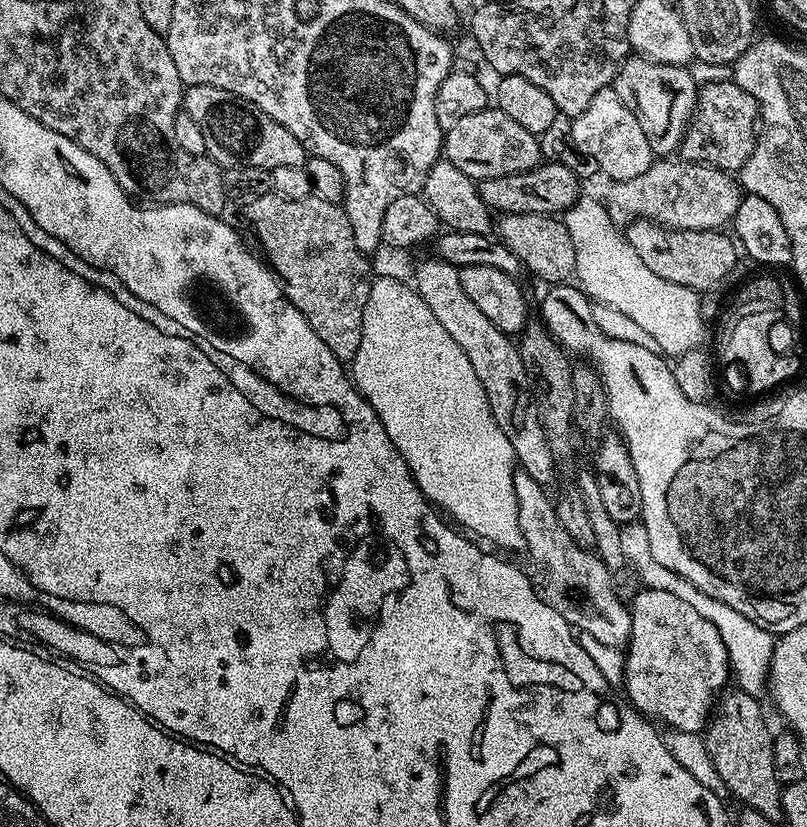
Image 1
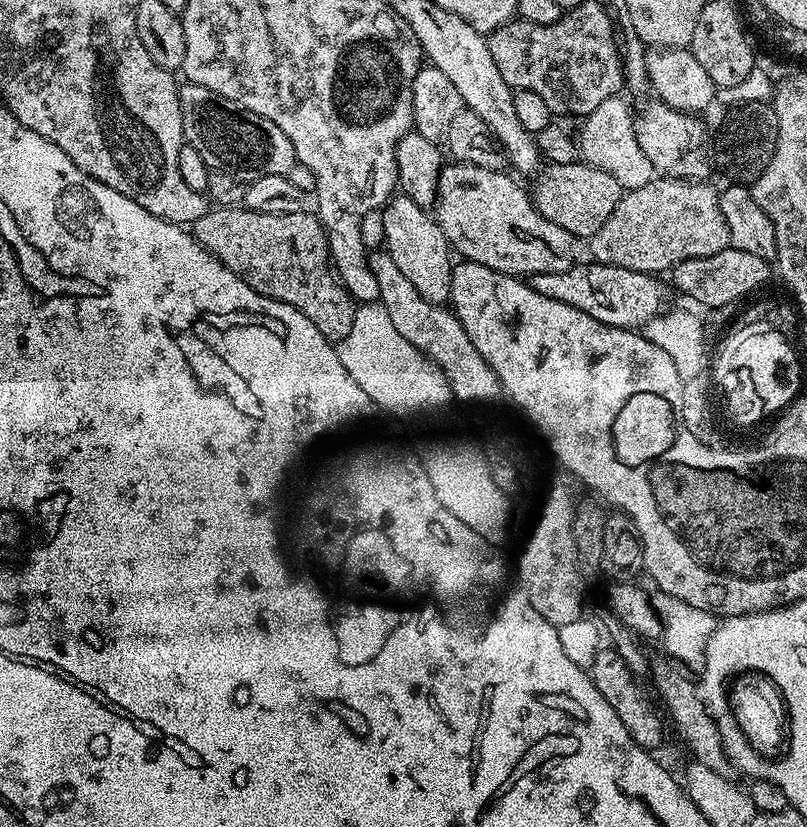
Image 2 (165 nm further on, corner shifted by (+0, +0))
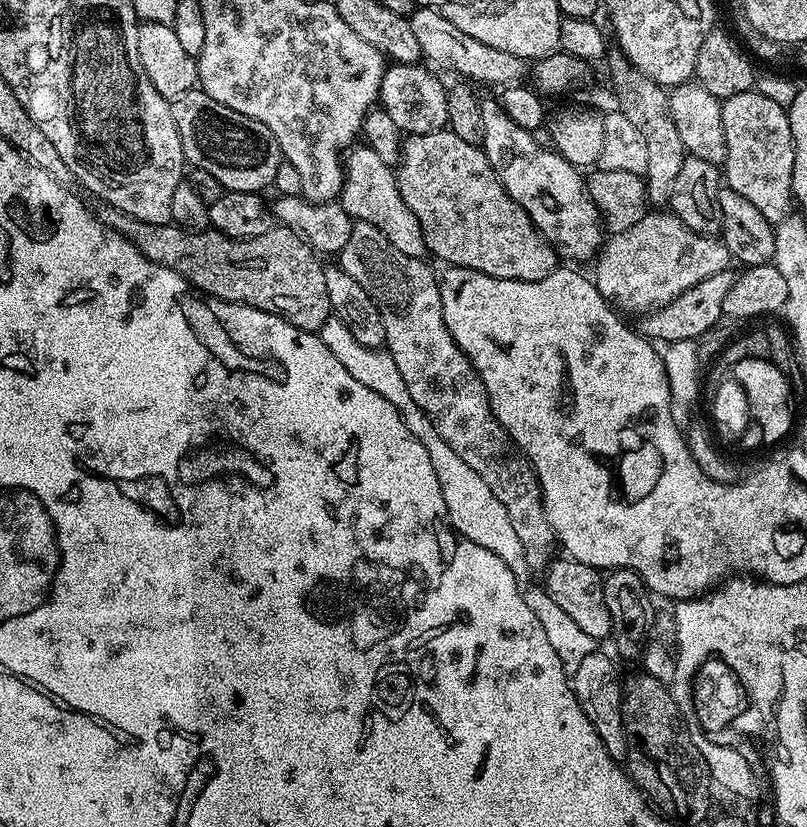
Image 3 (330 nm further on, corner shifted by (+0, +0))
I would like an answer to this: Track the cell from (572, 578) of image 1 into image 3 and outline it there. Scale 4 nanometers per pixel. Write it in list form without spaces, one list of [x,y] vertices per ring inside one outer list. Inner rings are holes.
[[[356,220],[350,230],[350,239],[346,246],[338,253],[338,267],[346,270],[366,294],[378,306],[382,314],[382,326],[386,326],[386,338],[384,343],[386,350],[394,358],[398,366],[398,374],[402,374],[402,382],[406,382],[406,390],[410,390],[410,398],[418,402],[418,406],[434,422],[434,430],[442,434],[442,442],[470,466],[490,486],[490,491],[502,506],[506,506],[506,514],[510,514],[510,522],[518,534],[518,542],[522,542],[522,550],[526,554],[526,562],[529,569],[547,569],[554,559],[552,547],[557,547],[558,541],[550,522],[546,518],[544,509],[544,495],[540,489],[540,483],[535,470],[528,457],[513,444],[508,432],[498,422],[498,418],[492,412],[492,407],[486,394],[486,386],[482,386],[482,378],[474,370],[474,366],[466,358],[466,354],[454,342],[450,330],[446,326],[446,318],[442,314],[442,298],[437,273],[432,273],[432,268],[421,258],[410,258],[410,254],[402,254],[390,243],[390,238],[382,234],[374,226],[370,226],[364,220]]]

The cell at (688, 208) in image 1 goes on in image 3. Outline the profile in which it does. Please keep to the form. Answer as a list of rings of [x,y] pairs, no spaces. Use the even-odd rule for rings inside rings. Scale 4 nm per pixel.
[[[649,210],[630,230],[611,233],[595,257],[596,289],[621,313],[643,314],[670,303],[678,294],[698,286],[702,278],[729,267],[728,247],[723,239],[703,236],[686,226],[668,210]]]

